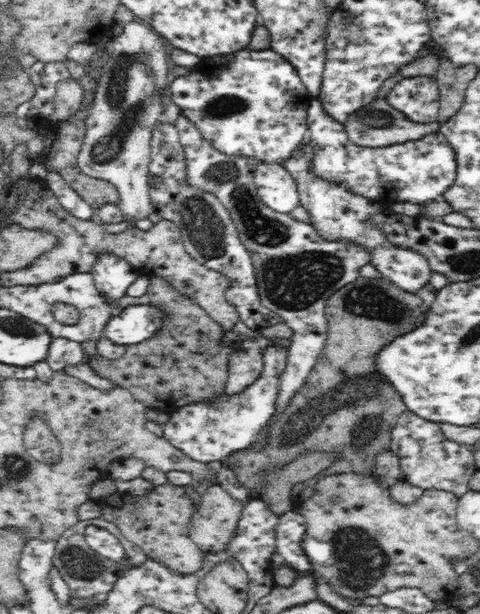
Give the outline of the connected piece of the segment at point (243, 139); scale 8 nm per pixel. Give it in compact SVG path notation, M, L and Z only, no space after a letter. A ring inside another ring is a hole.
M243 49L234 54L206 57L191 68L187 75L170 79L172 103L179 107L179 114L197 127L201 137L213 148L230 157L247 157L255 164L283 165L293 158L307 141L306 123L311 94L302 83L295 67L273 49Z

